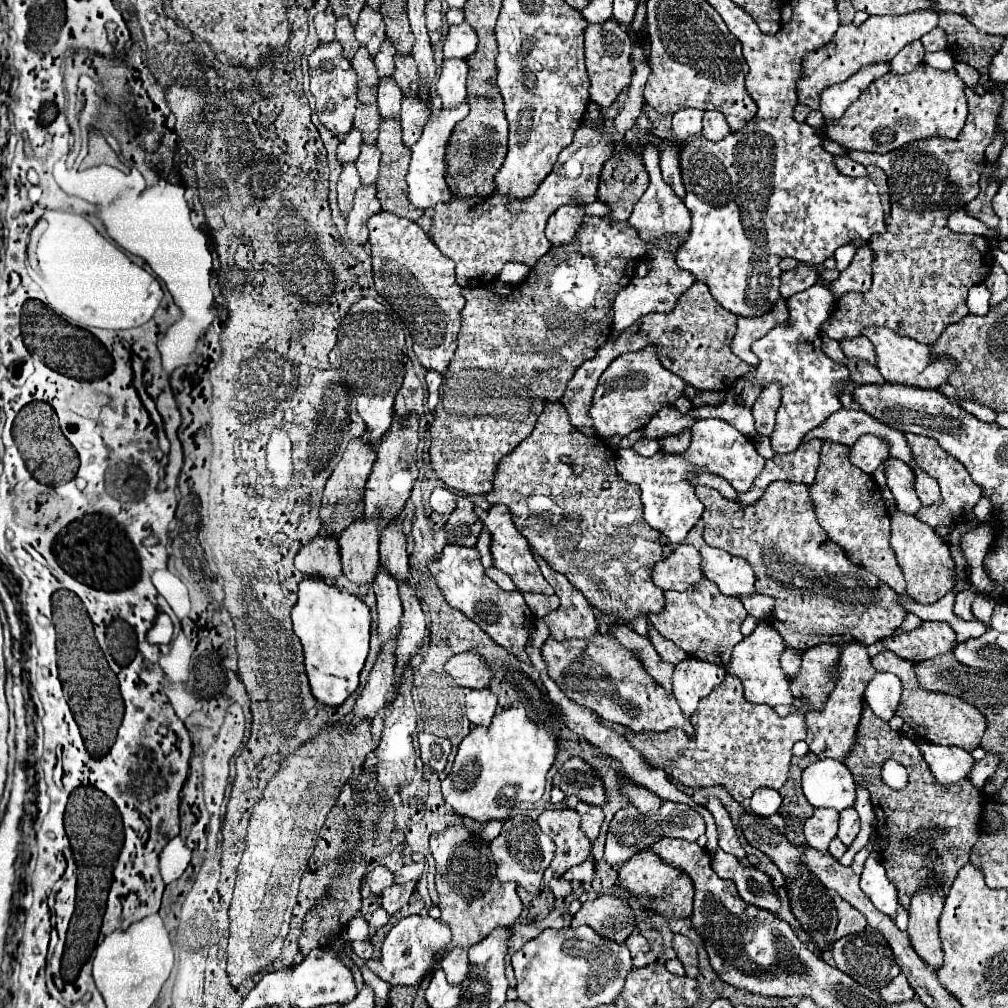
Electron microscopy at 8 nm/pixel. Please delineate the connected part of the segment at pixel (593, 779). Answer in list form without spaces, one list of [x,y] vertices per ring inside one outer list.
[[[570,758],[554,776],[554,786],[558,786],[566,796],[576,794],[582,802],[602,806],[606,804],[606,790],[598,772],[594,774],[592,766],[582,758]]]

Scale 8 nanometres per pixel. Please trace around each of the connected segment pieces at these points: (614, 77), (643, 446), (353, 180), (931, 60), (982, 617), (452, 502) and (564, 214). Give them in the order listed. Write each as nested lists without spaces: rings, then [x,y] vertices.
[[[614,18],[604,22],[604,26],[588,26],[586,28],[586,68],[590,78],[590,100],[598,106],[610,106],[616,96],[628,88],[632,82],[634,66],[630,62],[632,56],[632,42],[628,32],[616,24]]]
[[[642,438],[642,440],[638,440],[638,442],[634,444],[634,450],[636,450],[636,454],[642,454],[642,456],[652,456],[652,454],[656,454],[656,452],[660,450],[660,446],[658,446],[658,440],[648,440],[648,438]]]
[[[346,162],[342,166],[342,174],[338,178],[338,208],[340,212],[346,216],[352,208],[352,200],[354,200],[354,192],[360,186],[360,176],[358,170],[354,166],[354,162]]]
[[[944,50],[944,52],[932,52],[932,54],[926,54],[924,56],[924,62],[928,66],[934,66],[938,70],[942,68],[954,68],[954,58]]]
[[[978,594],[976,600],[972,602],[972,612],[980,622],[990,622],[992,610],[994,610],[994,600],[984,594]]]
[[[436,488],[430,496],[430,506],[438,514],[452,514],[456,508],[456,494],[448,488]]]
[[[562,206],[548,218],[546,238],[554,246],[570,242],[574,238],[576,230],[580,228],[580,222],[582,222],[582,218],[580,218],[580,210],[576,210],[576,206]]]

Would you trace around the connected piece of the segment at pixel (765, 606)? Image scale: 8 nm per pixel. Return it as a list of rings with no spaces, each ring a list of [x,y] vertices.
[[[748,594],[748,596],[736,596],[744,608],[748,610],[748,614],[752,614],[758,620],[766,620],[768,614],[772,614],[772,600],[764,598],[762,594]]]

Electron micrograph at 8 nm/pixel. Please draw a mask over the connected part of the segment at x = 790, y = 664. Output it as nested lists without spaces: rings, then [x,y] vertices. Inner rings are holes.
[[[784,650],[780,664],[782,664],[782,670],[792,678],[796,670],[800,670],[800,662],[802,662],[800,654],[792,654],[792,650]]]

